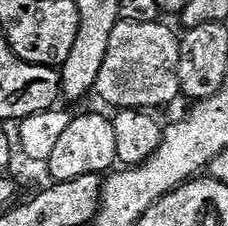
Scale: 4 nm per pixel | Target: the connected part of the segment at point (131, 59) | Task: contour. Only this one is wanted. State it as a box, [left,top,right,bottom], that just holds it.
[95,20,180,110]

